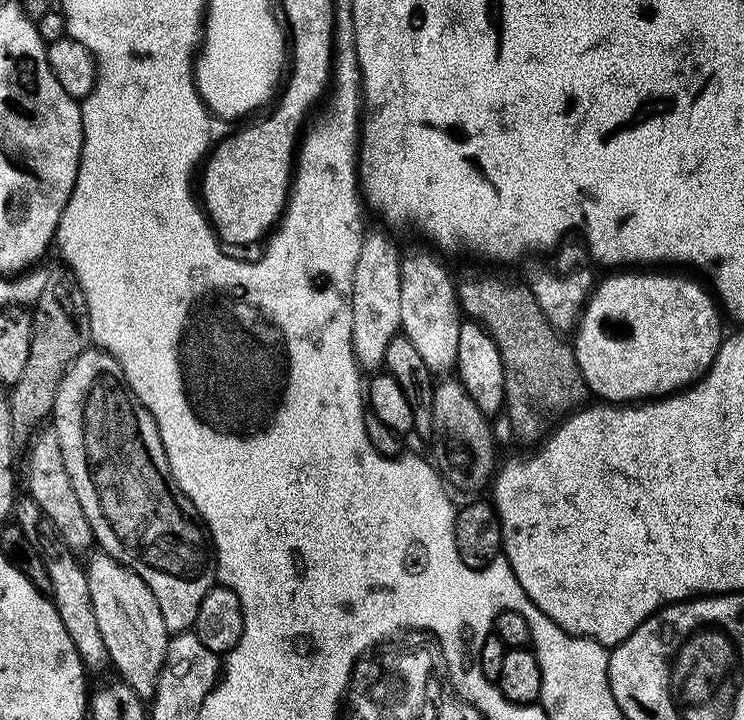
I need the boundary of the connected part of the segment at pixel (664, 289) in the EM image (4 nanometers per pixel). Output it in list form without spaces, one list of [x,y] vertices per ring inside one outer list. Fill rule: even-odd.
[[[616,270],[591,289],[580,323],[574,329],[574,351],[593,397],[617,406],[647,402],[671,396],[708,373],[722,343],[722,312],[717,297],[703,283],[700,285],[695,275],[679,276],[676,272],[679,271]]]

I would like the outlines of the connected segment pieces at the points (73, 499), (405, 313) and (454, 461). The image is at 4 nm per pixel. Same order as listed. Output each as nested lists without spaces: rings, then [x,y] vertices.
[[[40,430],[27,441],[28,461],[24,464],[24,472],[28,475],[27,495],[50,518],[54,530],[77,554],[84,554],[93,547],[94,537],[92,527],[82,510],[82,502],[78,502],[78,494],[74,494],[74,486],[70,483],[70,474],[66,474],[66,458],[62,458],[62,446],[58,442],[58,434],[55,430]]]
[[[412,252],[400,262],[402,278],[402,322],[400,332],[418,350],[433,374],[448,374],[455,369],[458,358],[458,334],[462,323],[462,309],[456,298],[457,285],[452,284],[439,255]]]
[[[444,378],[441,380],[444,381],[441,384],[439,381],[434,387],[434,402],[432,403],[432,435],[430,443],[432,443],[433,457],[431,456],[431,459],[434,461],[434,467],[451,487],[453,484],[460,492],[476,492],[479,488],[487,489],[498,468],[496,440],[492,437],[491,426],[488,425],[491,424],[489,417],[485,416],[482,410],[478,410],[474,398],[470,398],[468,391],[460,385],[459,379]]]

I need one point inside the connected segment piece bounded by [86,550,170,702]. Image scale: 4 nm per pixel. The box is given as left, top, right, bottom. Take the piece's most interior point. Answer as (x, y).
(128, 618)

